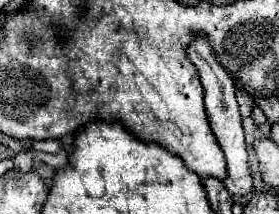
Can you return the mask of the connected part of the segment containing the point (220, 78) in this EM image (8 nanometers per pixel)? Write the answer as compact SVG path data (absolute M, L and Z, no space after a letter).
M197 37L195 41L191 41L191 45L187 49L187 55L193 61L193 65L199 69L201 83L203 83L203 89L205 89L205 107L207 107L207 115L209 115L209 121L211 121L211 129L213 129L221 149L225 151L225 159L227 159L225 189L231 195L251 193L253 181L251 181L251 171L249 171L249 155L247 155L247 149L245 149L245 137L243 137L243 127L241 127L239 105L237 105L237 99L235 99L235 85L229 79L229 75L225 73L225 69L215 61L215 57L211 53L211 47L209 47L205 37Z

